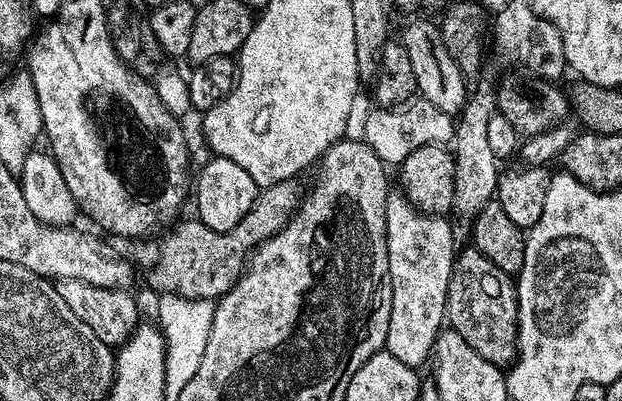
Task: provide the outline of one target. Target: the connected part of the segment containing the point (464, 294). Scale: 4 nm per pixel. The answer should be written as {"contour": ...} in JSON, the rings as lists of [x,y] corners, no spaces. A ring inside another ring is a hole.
{"contour":[[[475,248],[461,249],[452,265],[448,285],[446,322],[455,329],[470,348],[494,365],[503,367],[514,354],[516,340],[517,292],[513,279],[503,274]],[[508,358],[508,359],[507,359]]]}

